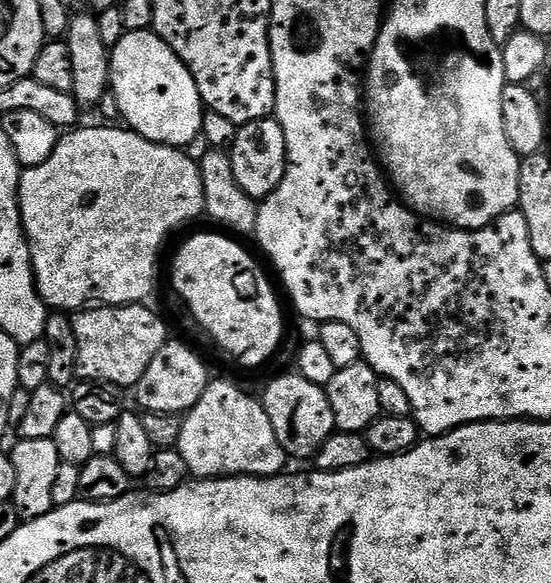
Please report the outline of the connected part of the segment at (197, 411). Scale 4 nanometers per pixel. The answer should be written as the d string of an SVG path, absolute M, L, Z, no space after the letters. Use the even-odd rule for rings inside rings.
M210 380L203 391L199 403L184 414L181 422L181 434L177 450L183 455L190 474L197 479L216 479L218 477L276 477L284 474L287 454L275 439L275 430L271 427L271 419L267 419L267 411L260 400L248 397L237 385L229 381Z

